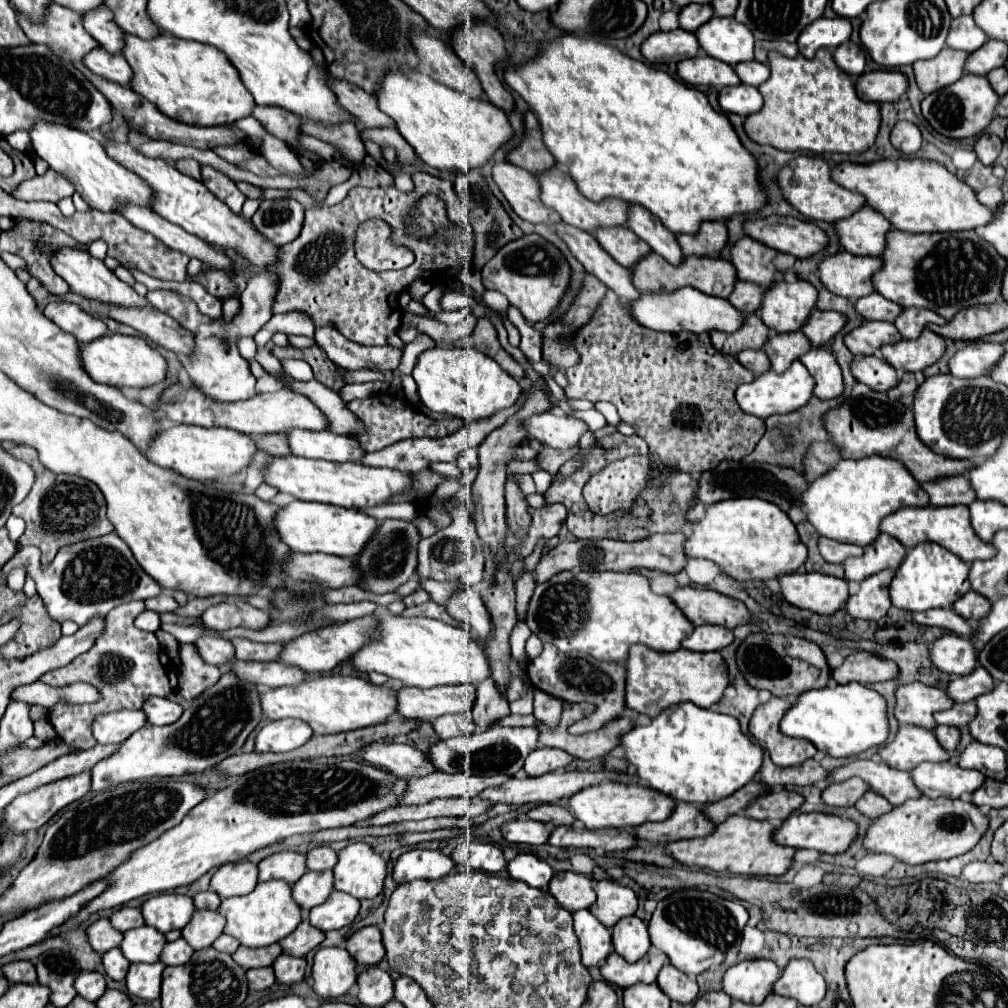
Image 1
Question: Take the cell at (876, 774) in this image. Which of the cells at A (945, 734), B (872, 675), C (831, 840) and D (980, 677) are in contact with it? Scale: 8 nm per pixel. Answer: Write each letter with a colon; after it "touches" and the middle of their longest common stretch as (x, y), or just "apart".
A: apart
B: apart
C: apart
D: apart

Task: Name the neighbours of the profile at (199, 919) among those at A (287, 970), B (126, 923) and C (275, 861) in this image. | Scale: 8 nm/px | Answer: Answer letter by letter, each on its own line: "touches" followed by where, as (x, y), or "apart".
A: apart
B: apart
C: apart

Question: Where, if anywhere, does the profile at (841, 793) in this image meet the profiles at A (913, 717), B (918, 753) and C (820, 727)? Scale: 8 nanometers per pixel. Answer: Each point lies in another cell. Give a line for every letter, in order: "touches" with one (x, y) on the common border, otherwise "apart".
A: apart
B: apart
C: apart

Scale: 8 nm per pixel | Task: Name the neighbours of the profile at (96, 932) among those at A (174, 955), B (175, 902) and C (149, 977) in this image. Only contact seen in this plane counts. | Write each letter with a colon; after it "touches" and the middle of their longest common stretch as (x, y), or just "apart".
A: apart
B: apart
C: apart

